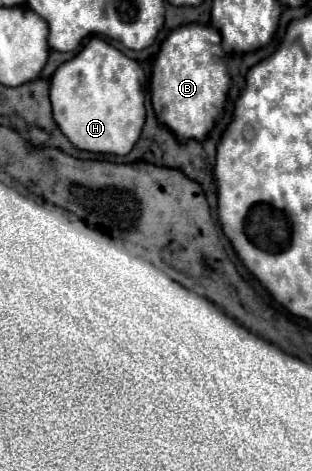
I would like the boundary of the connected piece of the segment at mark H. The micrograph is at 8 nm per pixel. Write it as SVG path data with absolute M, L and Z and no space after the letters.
M91 38L83 50L73 60L61 64L51 78L49 96L57 126L79 150L119 156L129 154L145 122L143 80L145 74L135 60L127 58L105 40Z

